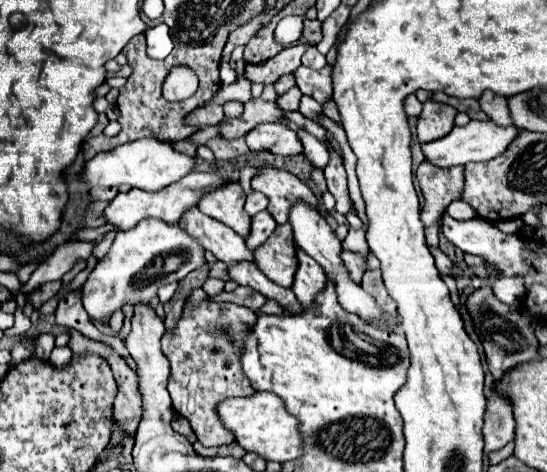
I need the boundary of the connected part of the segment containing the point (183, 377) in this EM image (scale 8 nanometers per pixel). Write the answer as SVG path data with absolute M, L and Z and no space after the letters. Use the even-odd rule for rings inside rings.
M202 300L198 306L186 304L176 328L162 336L162 352L170 362L168 392L172 396L172 408L190 422L198 442L204 446L232 442L232 432L224 430L224 424L216 418L216 406L224 398L254 394L244 370L240 370L240 342L244 342L244 334L252 330L256 318L256 312L246 306L232 310L224 308L224 304Z

